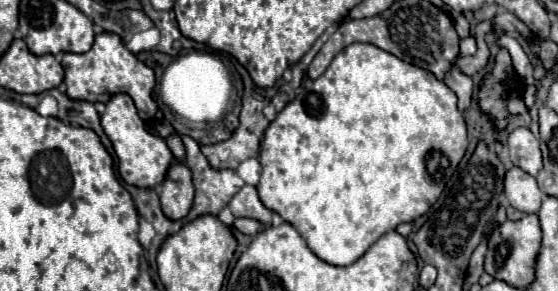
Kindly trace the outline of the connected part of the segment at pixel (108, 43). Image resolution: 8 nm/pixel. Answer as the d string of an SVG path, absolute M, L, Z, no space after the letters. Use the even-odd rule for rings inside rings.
M103 32L95 36L95 44L89 52L83 54L63 54L63 70L65 70L65 88L71 100L87 100L87 102L103 102L111 100L117 94L129 94L139 110L143 122L153 122L157 116L157 102L153 100L155 74L149 66L139 62L121 42L117 34Z

